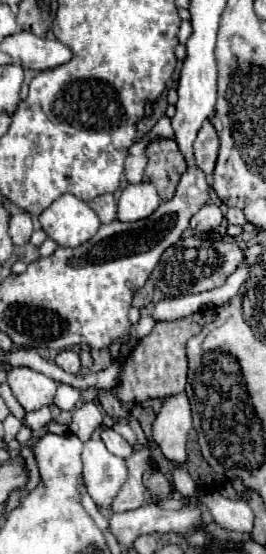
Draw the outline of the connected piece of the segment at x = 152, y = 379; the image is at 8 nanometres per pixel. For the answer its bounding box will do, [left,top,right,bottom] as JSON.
[112,308,214,404]

